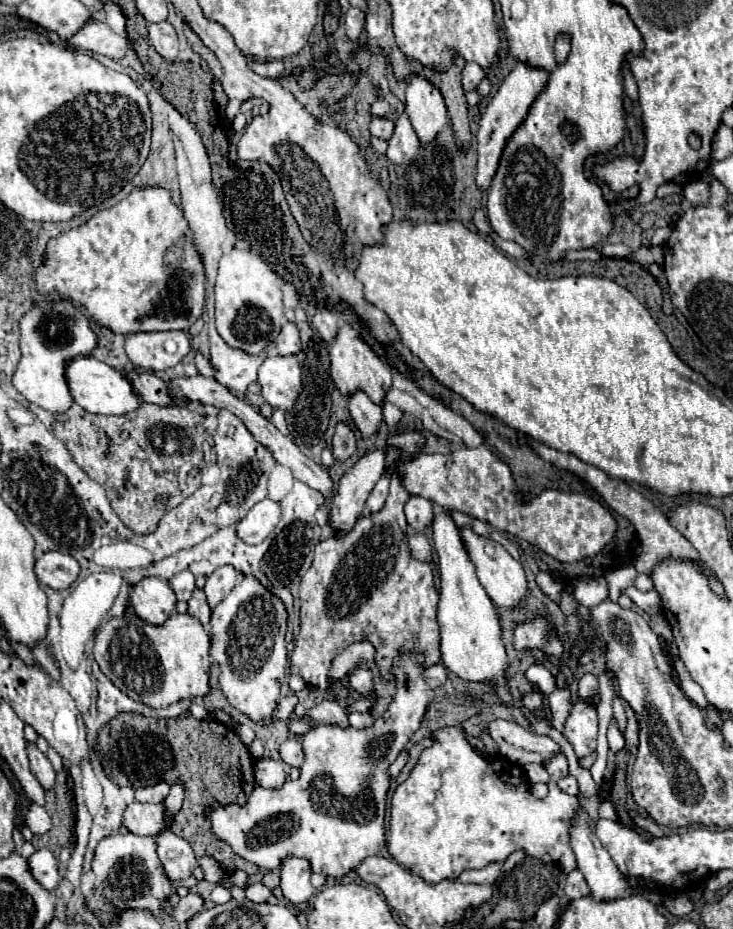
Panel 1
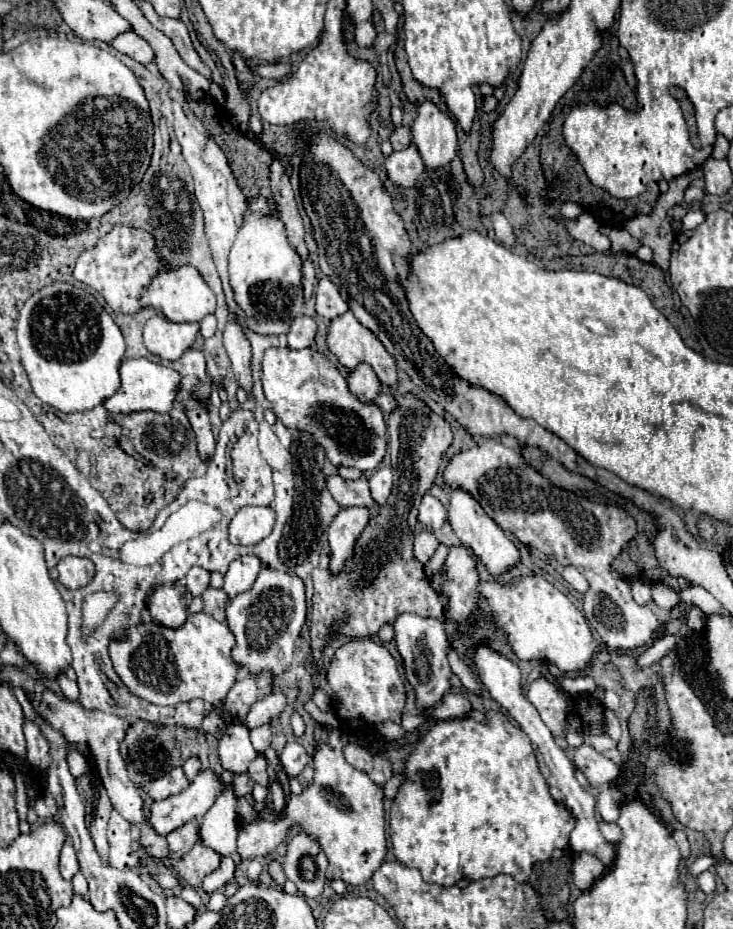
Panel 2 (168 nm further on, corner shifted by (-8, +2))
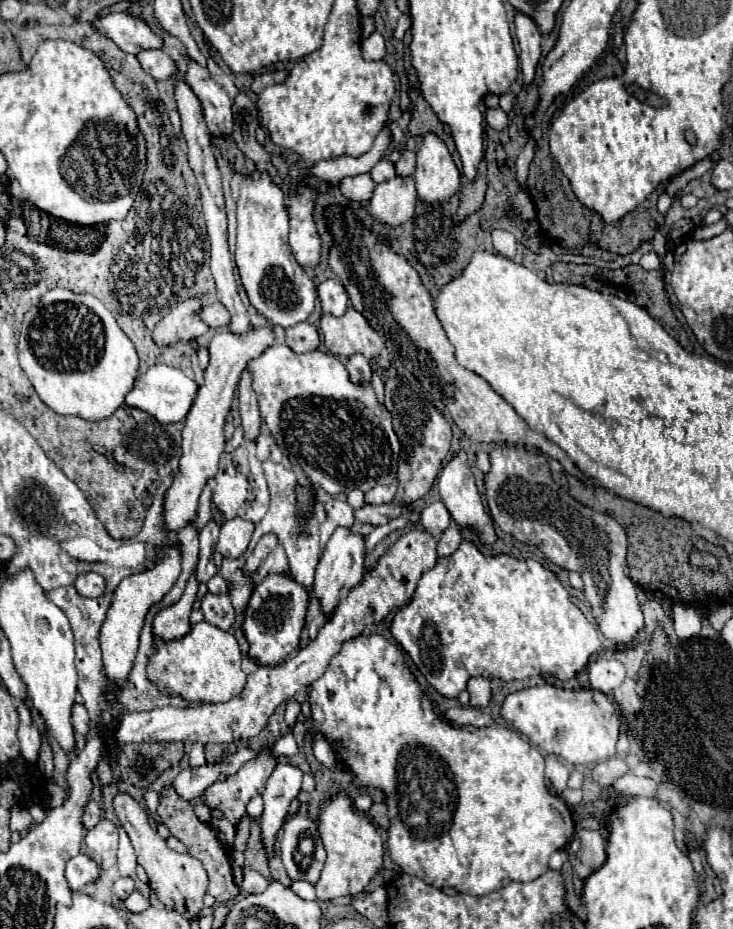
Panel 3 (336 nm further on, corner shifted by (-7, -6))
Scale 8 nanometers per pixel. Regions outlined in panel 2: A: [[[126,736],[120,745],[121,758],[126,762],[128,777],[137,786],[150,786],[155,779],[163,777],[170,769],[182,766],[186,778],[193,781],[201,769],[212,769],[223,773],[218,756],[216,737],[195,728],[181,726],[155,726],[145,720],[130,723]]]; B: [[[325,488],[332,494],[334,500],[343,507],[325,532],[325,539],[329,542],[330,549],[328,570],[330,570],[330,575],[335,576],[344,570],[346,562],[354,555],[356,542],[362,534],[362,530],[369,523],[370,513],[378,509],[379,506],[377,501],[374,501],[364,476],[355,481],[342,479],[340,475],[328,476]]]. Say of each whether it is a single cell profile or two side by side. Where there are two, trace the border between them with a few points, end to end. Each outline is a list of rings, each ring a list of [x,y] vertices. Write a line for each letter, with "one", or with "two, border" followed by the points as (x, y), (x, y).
A: two, border (180, 765), (189, 756), (197, 756), (202, 768)
B: two, border (343, 508), (365, 507), (370, 512)

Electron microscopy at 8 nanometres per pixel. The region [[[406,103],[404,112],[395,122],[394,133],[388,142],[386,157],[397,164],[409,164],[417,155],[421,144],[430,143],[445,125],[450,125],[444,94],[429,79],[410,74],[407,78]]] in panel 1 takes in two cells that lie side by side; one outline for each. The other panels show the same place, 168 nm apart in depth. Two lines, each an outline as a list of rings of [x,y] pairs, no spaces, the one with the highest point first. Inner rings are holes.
[[[410,74],[407,78],[405,109],[421,144],[430,143],[445,125],[450,125],[444,94],[429,79]]]
[[[406,110],[400,113],[395,122],[394,133],[387,142],[385,155],[394,163],[409,164],[417,155],[421,143]]]

